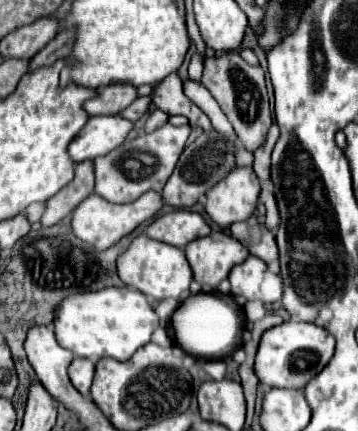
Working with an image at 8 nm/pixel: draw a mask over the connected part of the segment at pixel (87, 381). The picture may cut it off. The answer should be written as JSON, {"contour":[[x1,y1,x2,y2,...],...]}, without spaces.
{"contour":[[74,358,70,368,68,368,68,374,70,374,70,380,74,384,74,388,82,394,82,396,88,396,90,394,90,386,92,386,92,378,94,378,94,362,88,360,88,358]]}

